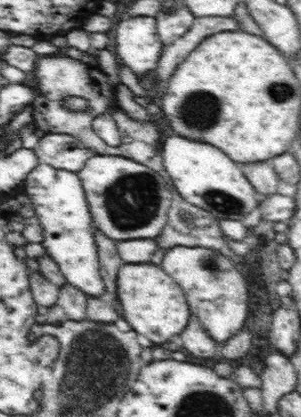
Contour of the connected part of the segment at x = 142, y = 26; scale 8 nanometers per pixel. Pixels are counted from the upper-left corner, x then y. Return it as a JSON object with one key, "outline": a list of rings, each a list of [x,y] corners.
{"outline":[[[152,16],[122,18],[116,26],[116,52],[124,65],[137,76],[148,76],[156,70],[165,44],[156,30]]]}

